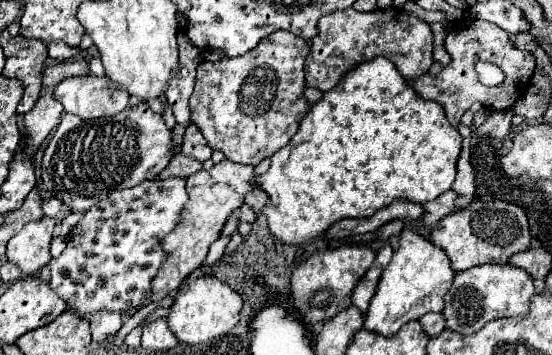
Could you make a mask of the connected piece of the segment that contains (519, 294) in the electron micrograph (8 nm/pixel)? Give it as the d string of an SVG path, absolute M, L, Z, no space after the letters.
M489 264L475 266L455 274L449 292L445 294L443 316L447 320L447 328L459 334L473 334L483 328L489 320L525 316L529 312L529 300L535 294L533 278L511 264Z

